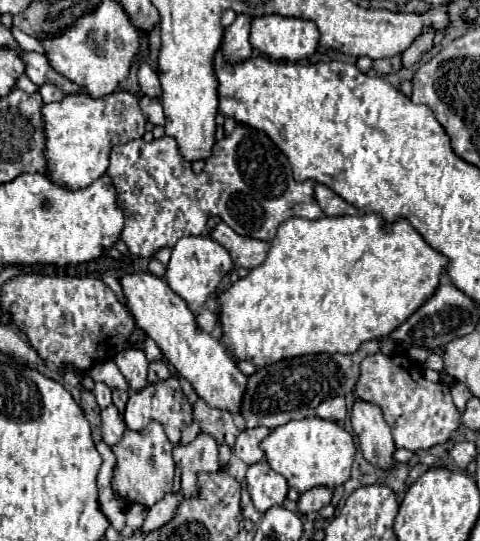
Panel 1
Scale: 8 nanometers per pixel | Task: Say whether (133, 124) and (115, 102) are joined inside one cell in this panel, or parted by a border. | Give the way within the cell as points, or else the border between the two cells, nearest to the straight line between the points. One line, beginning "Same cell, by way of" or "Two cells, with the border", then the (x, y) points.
Same cell, by way of (127, 112)

